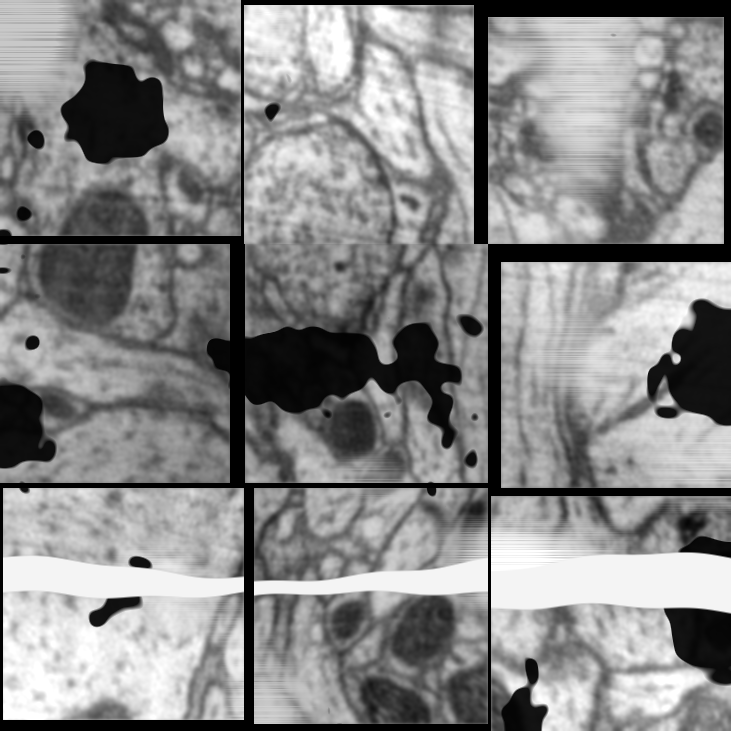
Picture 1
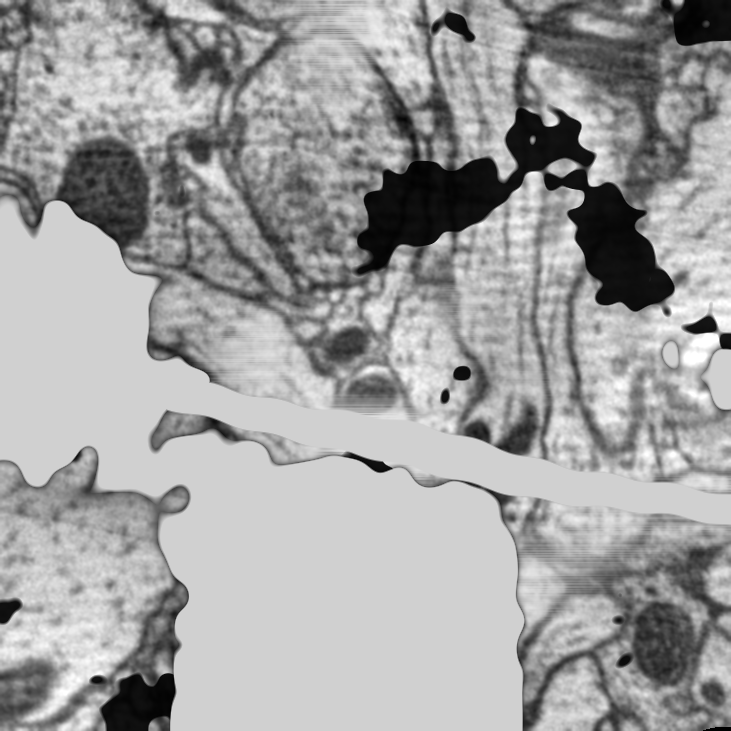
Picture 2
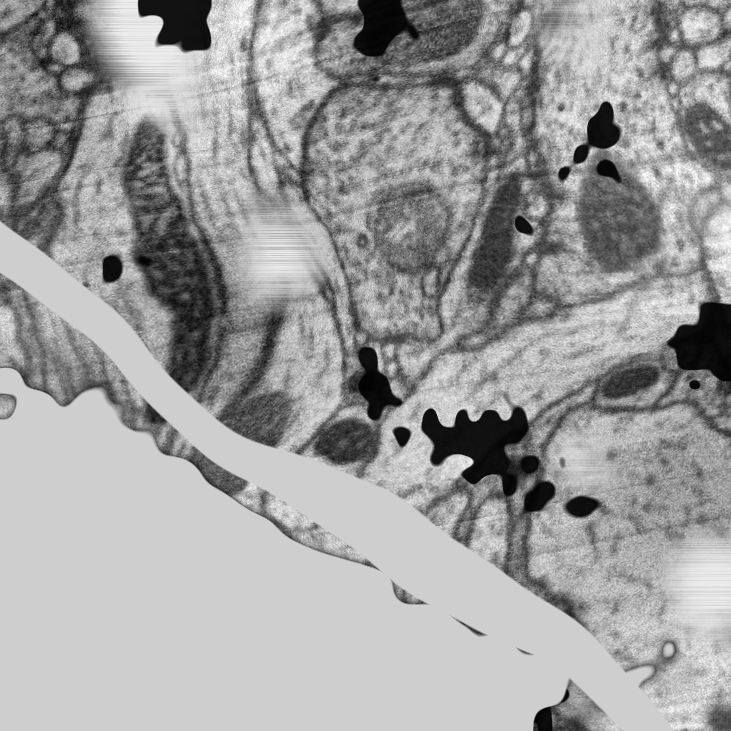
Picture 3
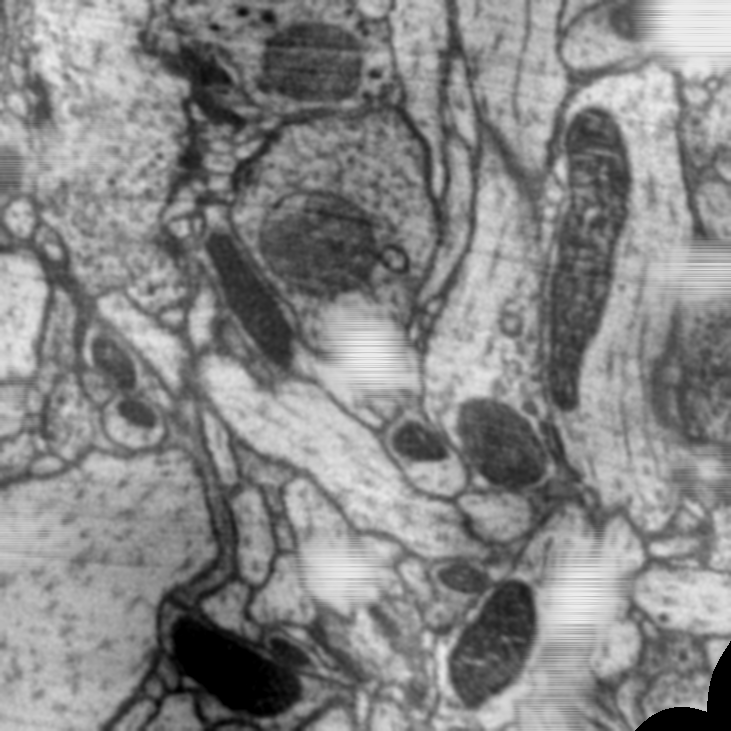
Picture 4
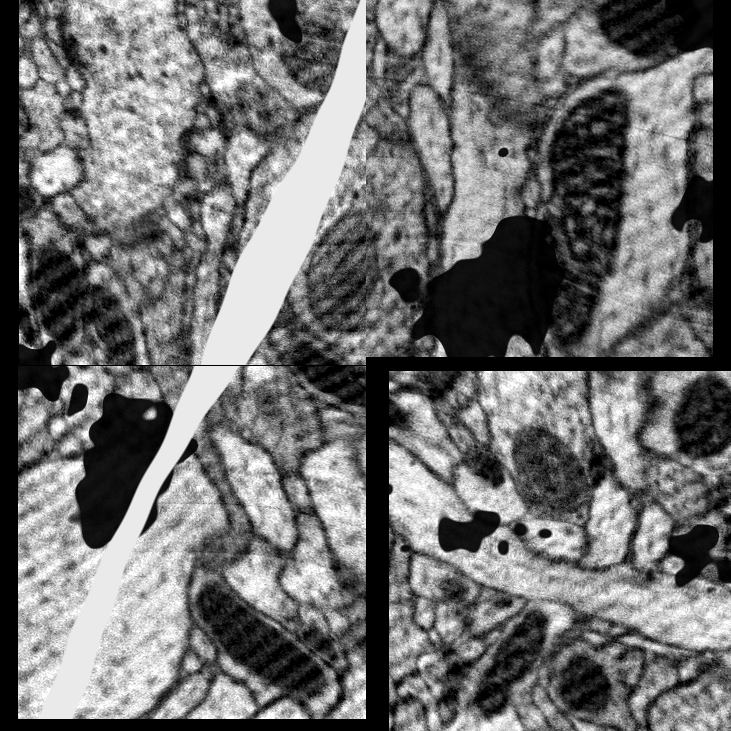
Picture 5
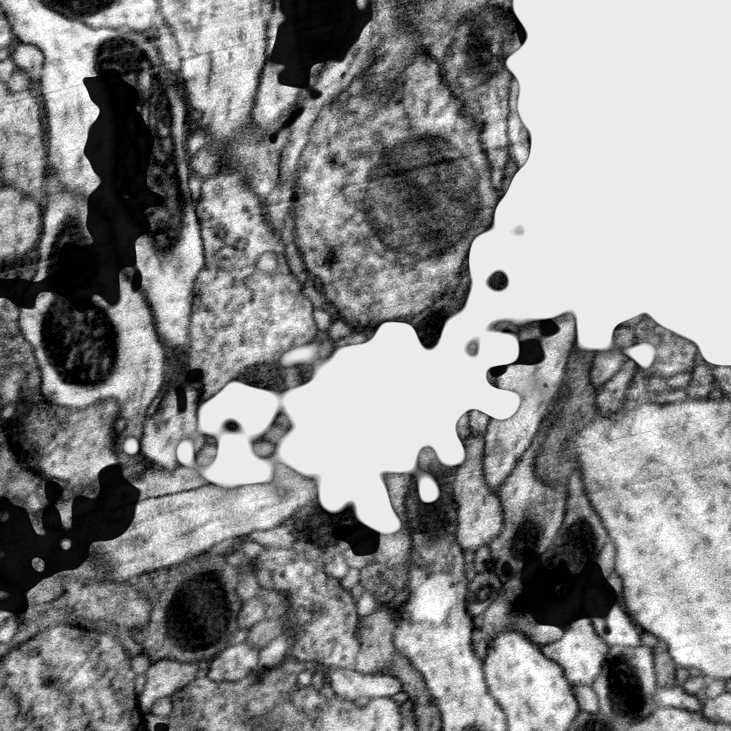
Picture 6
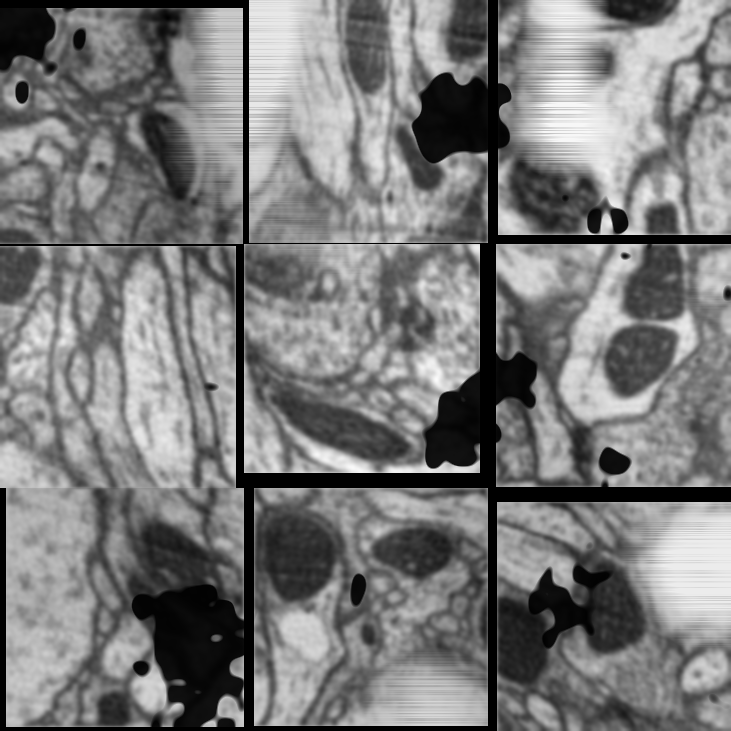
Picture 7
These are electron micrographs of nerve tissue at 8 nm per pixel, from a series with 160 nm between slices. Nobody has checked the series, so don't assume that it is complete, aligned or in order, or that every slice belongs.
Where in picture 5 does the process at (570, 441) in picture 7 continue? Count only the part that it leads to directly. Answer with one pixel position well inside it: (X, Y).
(611, 525)

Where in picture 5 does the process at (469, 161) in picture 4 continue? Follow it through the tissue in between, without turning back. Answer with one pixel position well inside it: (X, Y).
(428, 123)

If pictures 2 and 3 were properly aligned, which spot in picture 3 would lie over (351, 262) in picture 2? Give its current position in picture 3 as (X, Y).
(376, 303)

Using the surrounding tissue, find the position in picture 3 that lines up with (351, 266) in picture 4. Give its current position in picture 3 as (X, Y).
(386, 251)

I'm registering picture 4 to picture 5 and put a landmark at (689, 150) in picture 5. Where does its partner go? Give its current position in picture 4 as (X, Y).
(685, 139)

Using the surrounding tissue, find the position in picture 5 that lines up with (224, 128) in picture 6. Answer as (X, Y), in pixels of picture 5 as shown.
(491, 167)

